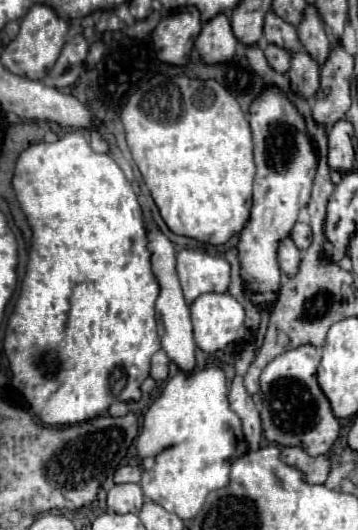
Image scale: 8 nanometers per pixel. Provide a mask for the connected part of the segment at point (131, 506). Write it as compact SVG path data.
M115 484L107 494L107 506L119 514L139 514L143 502L145 496L139 484Z

